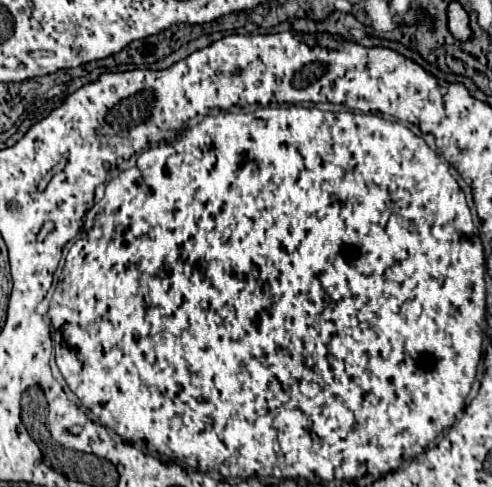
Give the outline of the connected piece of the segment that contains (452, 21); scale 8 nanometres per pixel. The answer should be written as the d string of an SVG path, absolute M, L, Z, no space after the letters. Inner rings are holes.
M452 1L448 3L448 31L452 33L452 37L460 43L466 43L472 39L472 29L470 29L470 19L466 9L458 3Z

